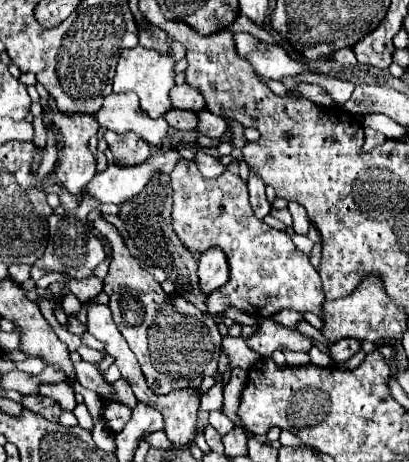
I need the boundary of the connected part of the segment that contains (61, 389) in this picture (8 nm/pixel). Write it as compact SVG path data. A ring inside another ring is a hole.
M55 383L55 385L39 385L39 393L41 395L49 395L53 397L63 411L73 411L77 401L75 401L75 393L69 387L69 383Z

